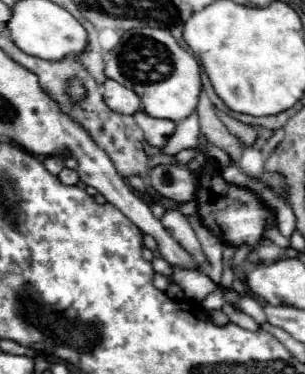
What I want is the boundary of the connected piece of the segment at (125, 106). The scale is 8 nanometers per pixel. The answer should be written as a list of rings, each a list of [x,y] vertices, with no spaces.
[[[107,79],[103,83],[103,99],[107,103],[107,107],[115,113],[123,113],[123,115],[133,115],[141,109],[141,101],[137,97],[137,93],[133,93],[131,89],[125,89],[121,83]]]

